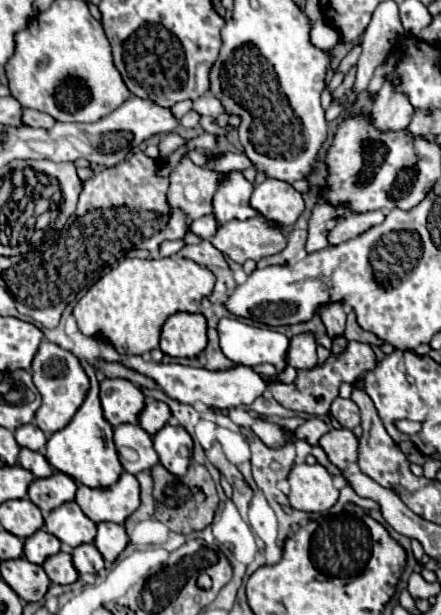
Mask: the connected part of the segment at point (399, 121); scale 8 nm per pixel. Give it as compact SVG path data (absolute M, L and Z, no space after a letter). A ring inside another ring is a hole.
M384 81L382 89L372 107L372 121L380 129L406 129L408 121L412 121L414 109L408 105L408 97L404 93L396 93L392 89L392 81Z

